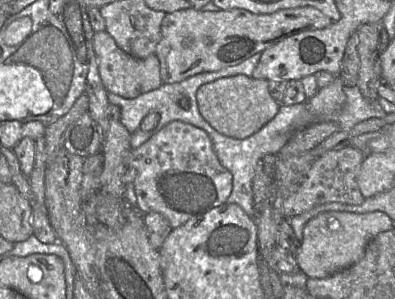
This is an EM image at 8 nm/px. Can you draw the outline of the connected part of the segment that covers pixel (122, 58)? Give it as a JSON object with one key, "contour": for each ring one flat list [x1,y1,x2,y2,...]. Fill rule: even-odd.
{"contour":[[106,31,94,33,93,49,97,57,100,78,108,93,133,99,155,90,163,84,160,77,159,60,156,55,150,55,144,59,134,58,121,50]]}

